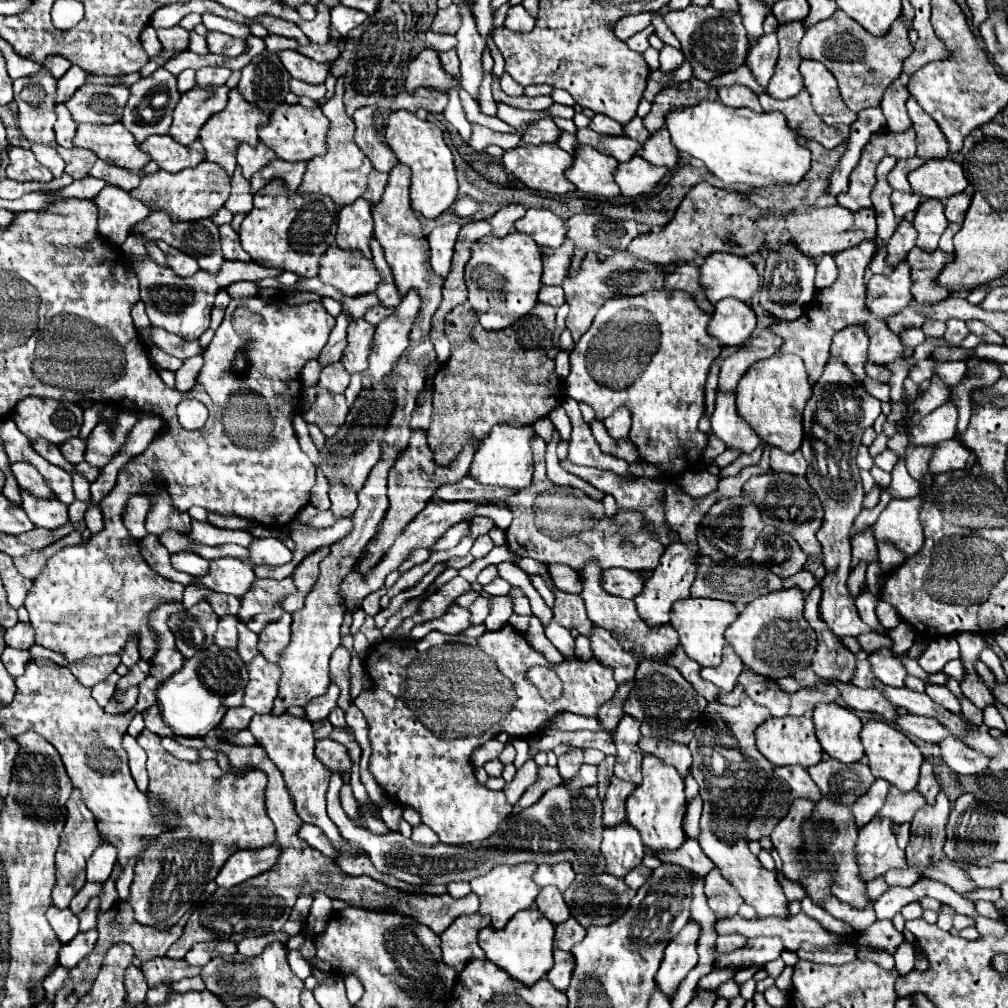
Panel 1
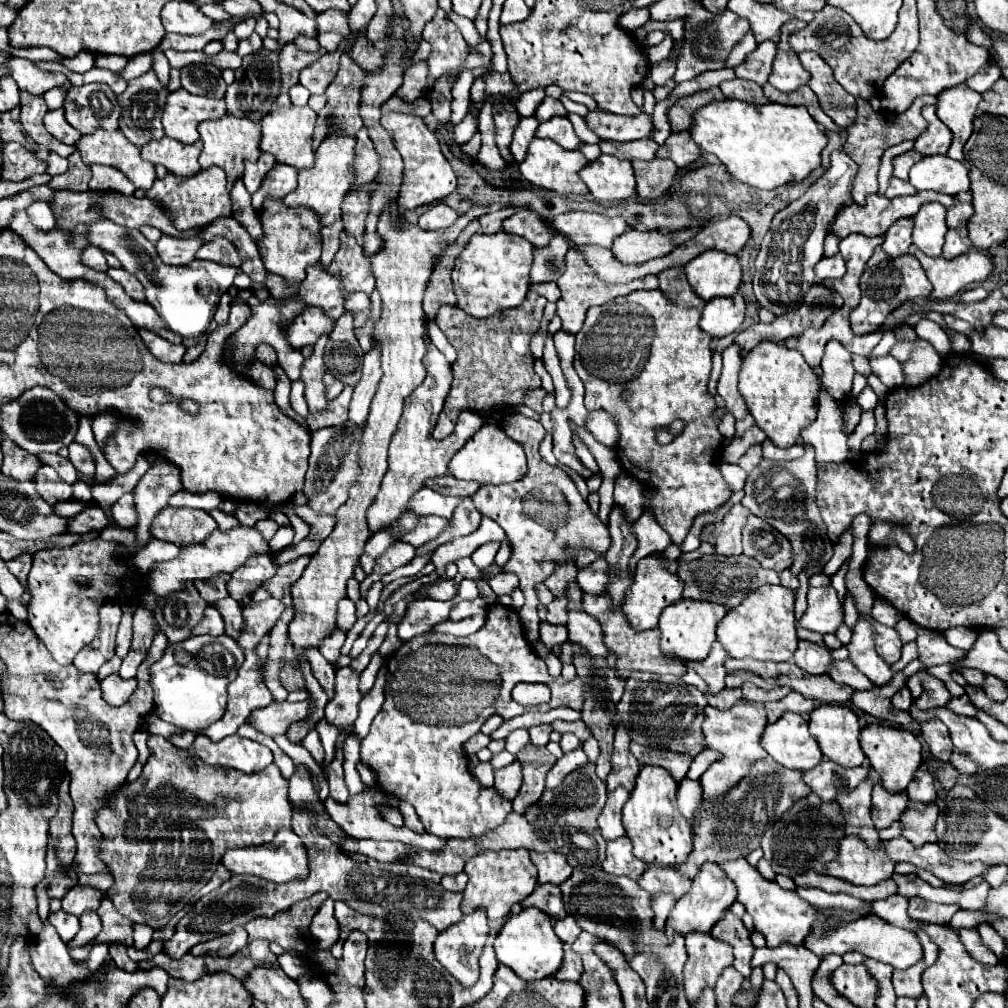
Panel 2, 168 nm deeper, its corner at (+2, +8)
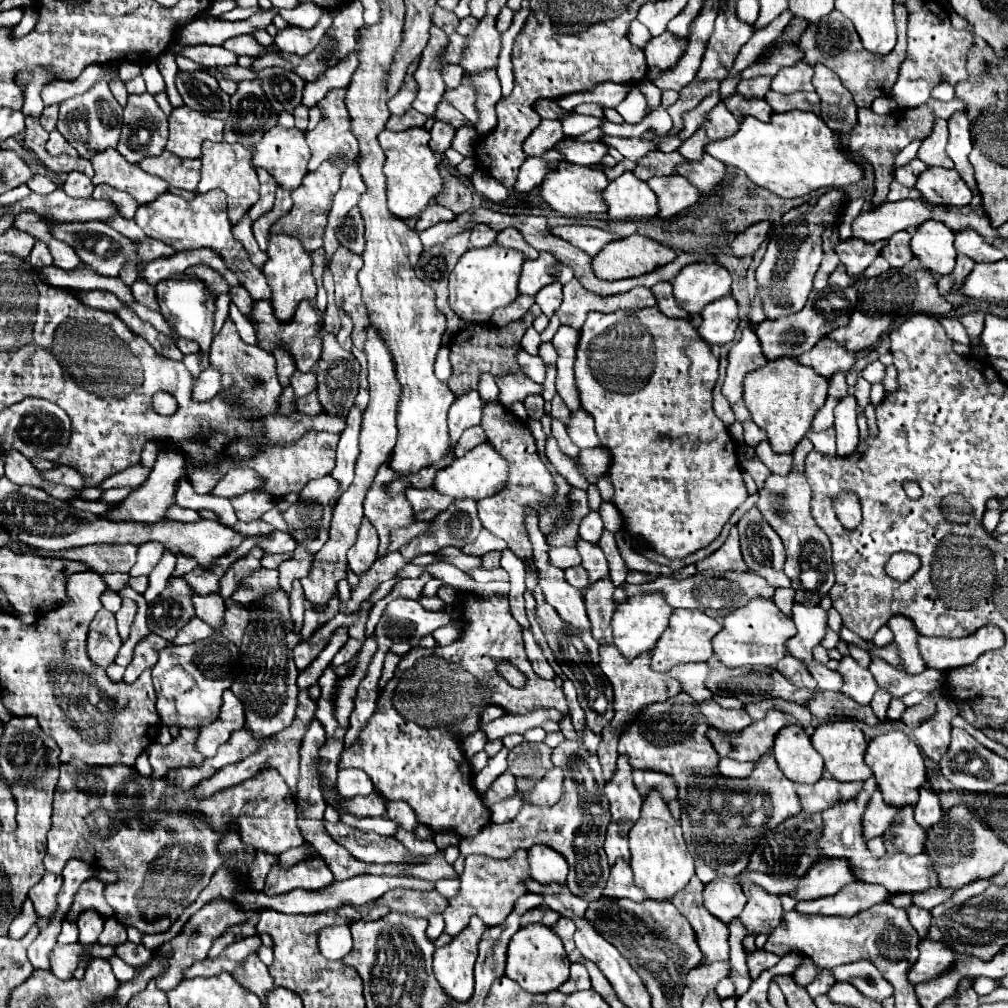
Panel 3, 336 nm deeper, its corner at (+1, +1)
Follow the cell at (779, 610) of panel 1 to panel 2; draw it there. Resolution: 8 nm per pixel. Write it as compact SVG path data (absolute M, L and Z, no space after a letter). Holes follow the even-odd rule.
M763 585L757 591L751 591L745 601L729 609L717 625L719 643L735 659L753 657L759 661L789 661L799 643L795 633L793 601L795 591L783 585Z

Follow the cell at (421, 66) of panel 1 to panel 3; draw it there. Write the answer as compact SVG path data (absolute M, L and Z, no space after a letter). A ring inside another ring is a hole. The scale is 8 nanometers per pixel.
M402 86L400 92L388 102L388 108L392 114L396 116L402 116L406 114L410 108L412 108L412 102L416 98L416 88L410 88L410 86Z

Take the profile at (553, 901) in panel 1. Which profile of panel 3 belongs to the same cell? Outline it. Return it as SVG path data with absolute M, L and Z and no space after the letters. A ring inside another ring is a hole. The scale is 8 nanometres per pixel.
M538 906L538 908L526 912L526 914L520 918L520 926L524 928L524 926L528 926L528 924L532 924L532 922L538 922L538 924L544 924L544 926L554 926L554 922L558 922L558 918L560 918L560 914L554 912L552 908L548 908L548 906Z

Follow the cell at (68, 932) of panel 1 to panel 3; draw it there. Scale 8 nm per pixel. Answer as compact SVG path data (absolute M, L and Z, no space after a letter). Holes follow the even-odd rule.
M72 920L62 922L62 932L58 936L58 944L72 944L78 942L78 926Z

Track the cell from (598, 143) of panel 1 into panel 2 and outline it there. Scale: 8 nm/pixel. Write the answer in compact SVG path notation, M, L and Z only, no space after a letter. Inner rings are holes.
M601 139L599 147L603 153L615 155L619 159L653 159L655 151L657 151L657 143L653 139L637 139L637 141L627 141L627 143L619 143L619 141L609 141L609 139Z

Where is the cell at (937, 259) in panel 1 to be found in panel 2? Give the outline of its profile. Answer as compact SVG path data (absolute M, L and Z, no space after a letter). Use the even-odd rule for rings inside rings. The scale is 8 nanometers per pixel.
M975 249L967 251L965 255L957 255L957 259L933 259L923 251L915 251L915 257L933 285L929 299L949 299L969 283L987 279L987 275L993 271L991 257Z

